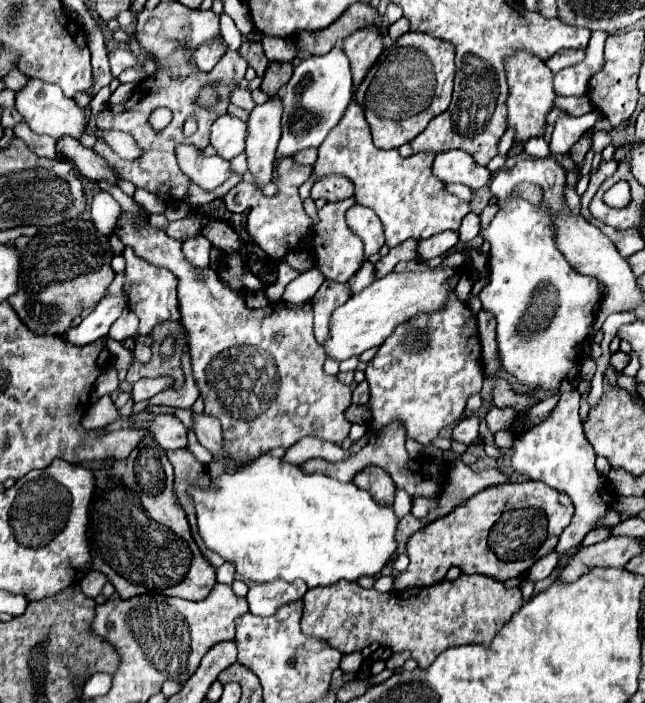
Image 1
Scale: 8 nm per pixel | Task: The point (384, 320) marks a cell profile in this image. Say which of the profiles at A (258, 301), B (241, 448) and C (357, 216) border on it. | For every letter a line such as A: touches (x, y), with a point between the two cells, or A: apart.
A: apart
B: touches (328, 325)
C: apart

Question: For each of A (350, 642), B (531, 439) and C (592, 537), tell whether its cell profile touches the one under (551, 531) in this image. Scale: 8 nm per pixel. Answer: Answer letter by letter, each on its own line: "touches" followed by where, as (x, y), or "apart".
A: touches (418, 586)
B: touches (569, 499)
C: apart

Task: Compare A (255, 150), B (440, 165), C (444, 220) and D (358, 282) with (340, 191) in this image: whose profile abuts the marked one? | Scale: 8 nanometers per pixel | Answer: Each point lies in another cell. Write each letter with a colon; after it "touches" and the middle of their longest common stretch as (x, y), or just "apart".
A: apart
B: apart
C: touches (340, 175)
D: apart

